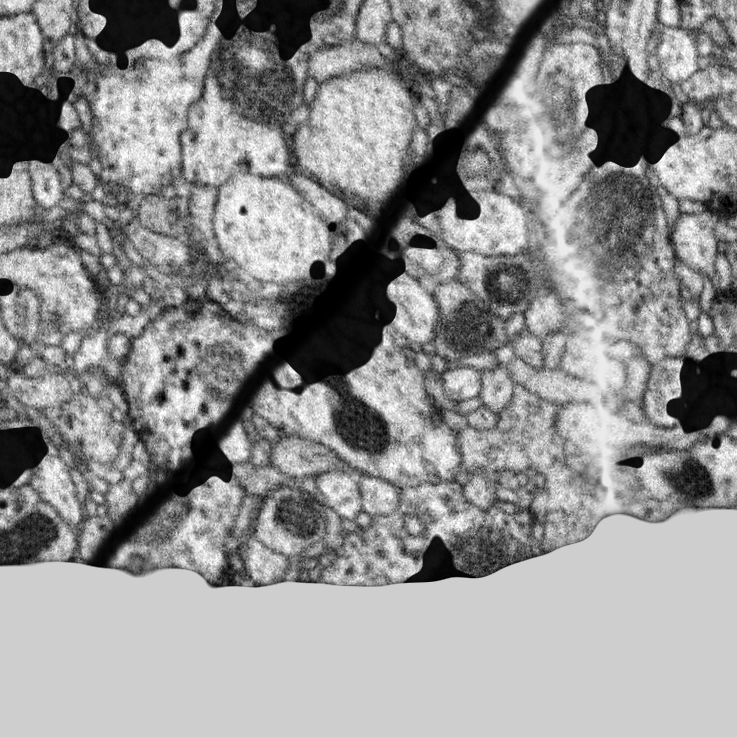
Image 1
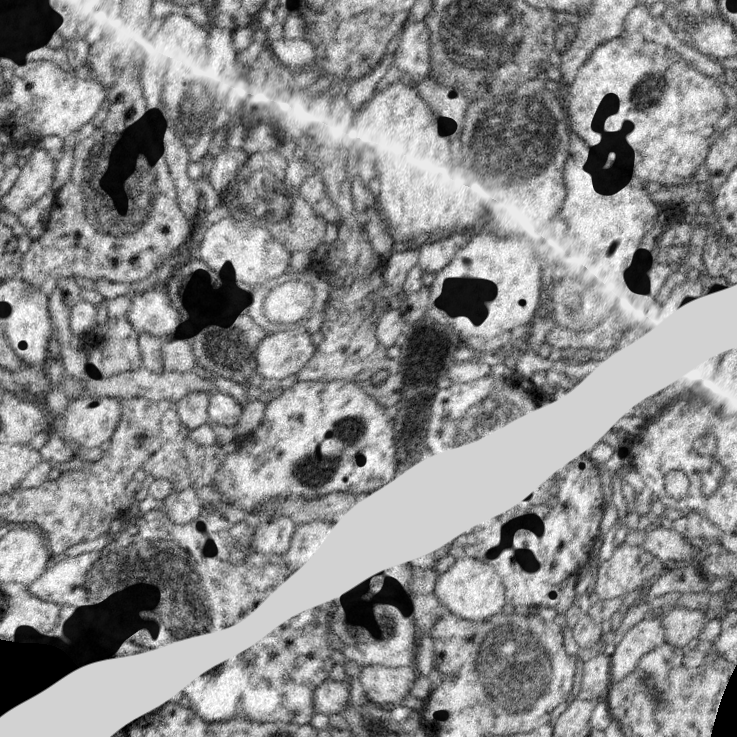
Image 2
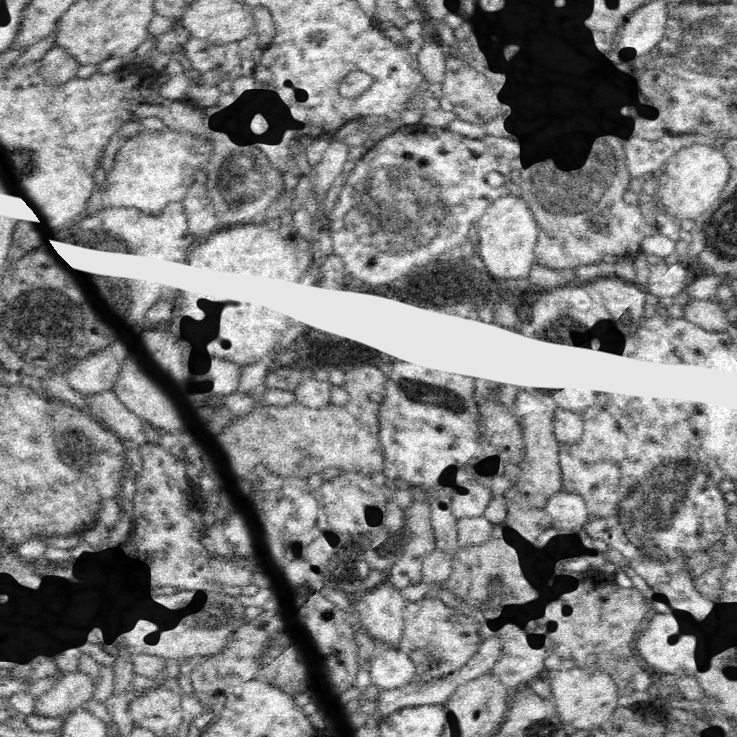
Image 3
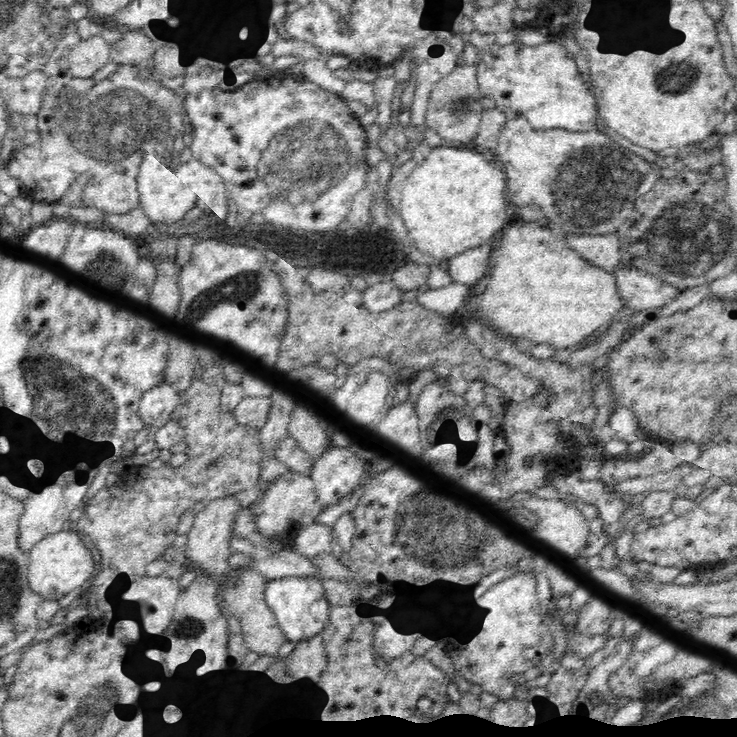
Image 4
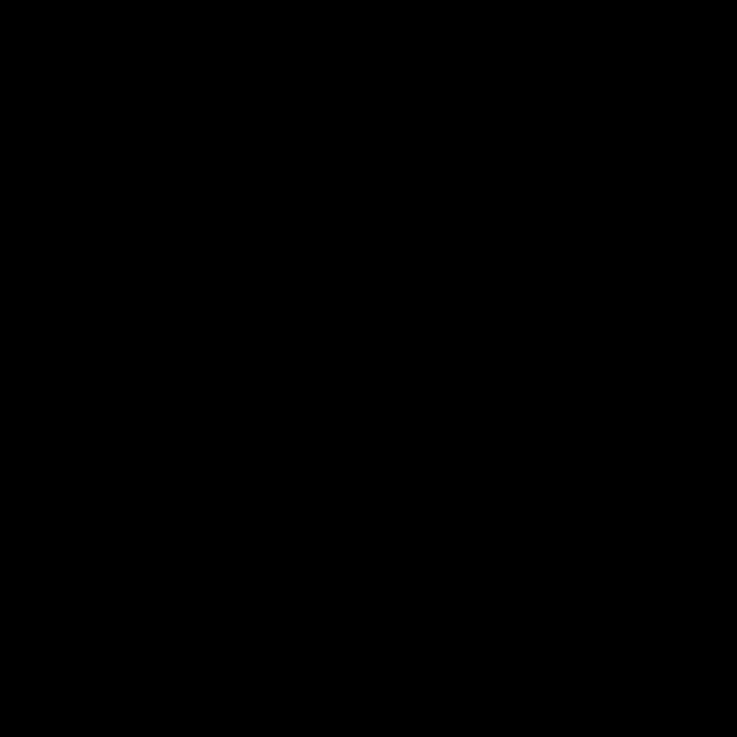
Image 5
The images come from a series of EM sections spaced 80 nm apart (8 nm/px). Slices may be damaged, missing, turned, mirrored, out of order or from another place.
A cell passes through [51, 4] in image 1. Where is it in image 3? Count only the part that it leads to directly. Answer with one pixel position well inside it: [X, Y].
[60, 67]

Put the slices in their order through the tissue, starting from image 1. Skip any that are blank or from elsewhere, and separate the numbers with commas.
1, 2, 4, 3

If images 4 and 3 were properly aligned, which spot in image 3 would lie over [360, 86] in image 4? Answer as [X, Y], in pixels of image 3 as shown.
[341, 146]

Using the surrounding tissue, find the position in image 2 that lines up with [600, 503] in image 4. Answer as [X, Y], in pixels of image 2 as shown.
[212, 18]

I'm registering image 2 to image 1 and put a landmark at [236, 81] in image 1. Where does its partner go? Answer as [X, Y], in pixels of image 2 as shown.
[530, 151]

